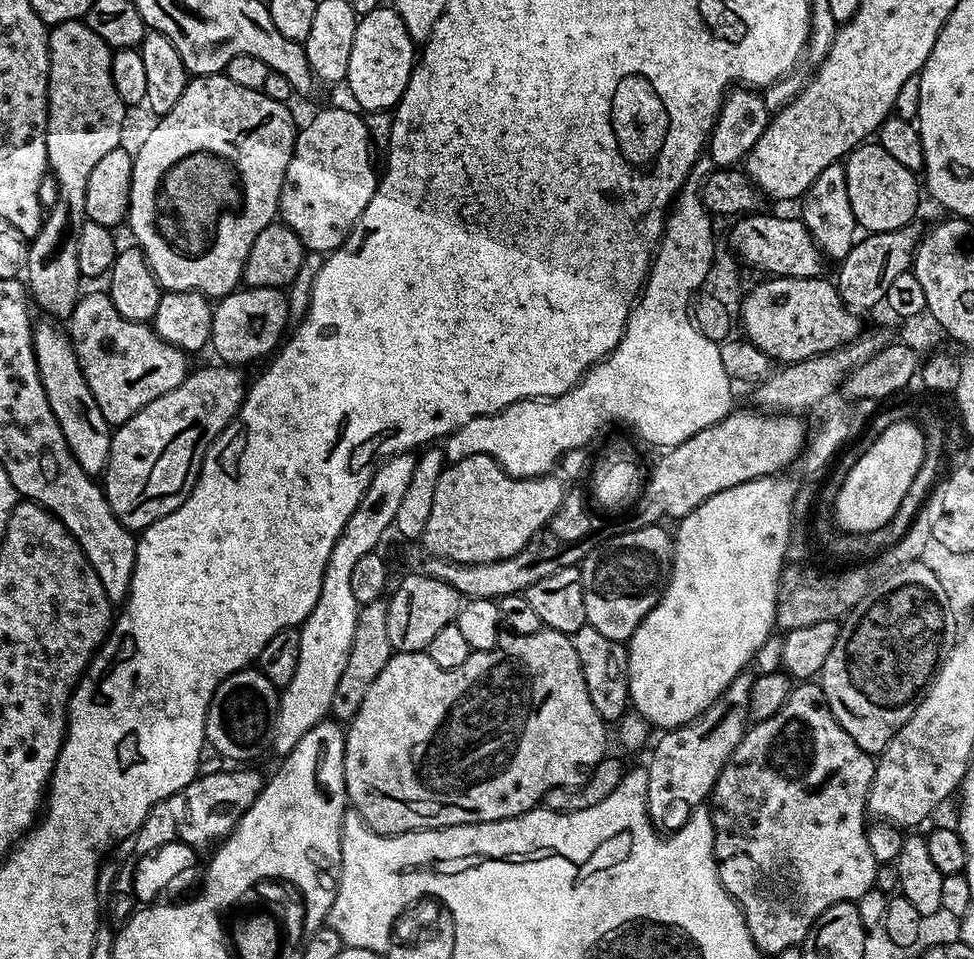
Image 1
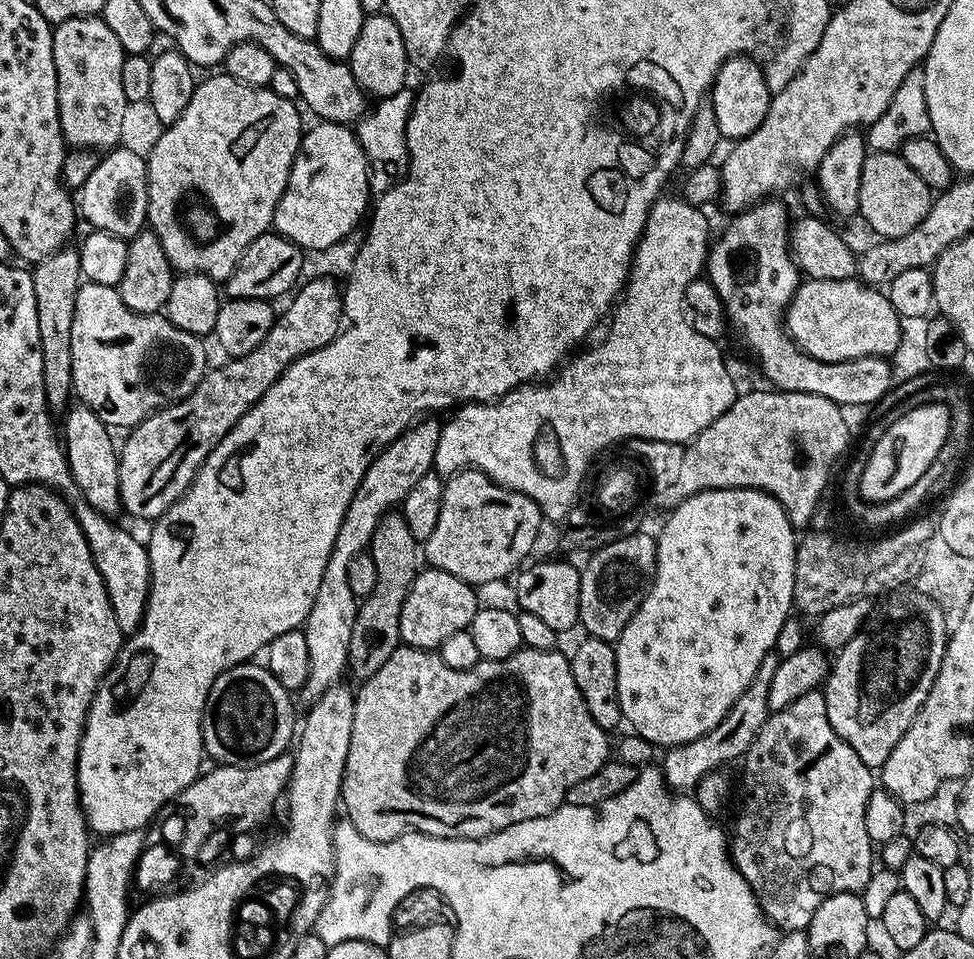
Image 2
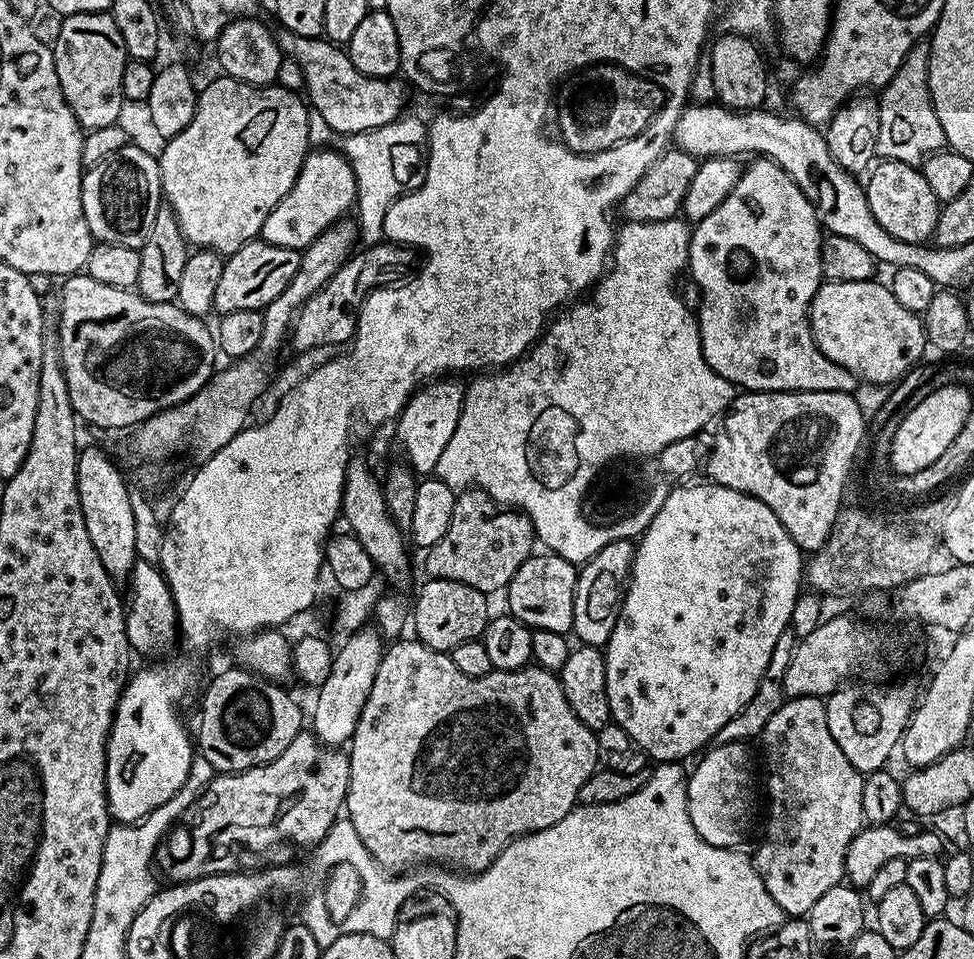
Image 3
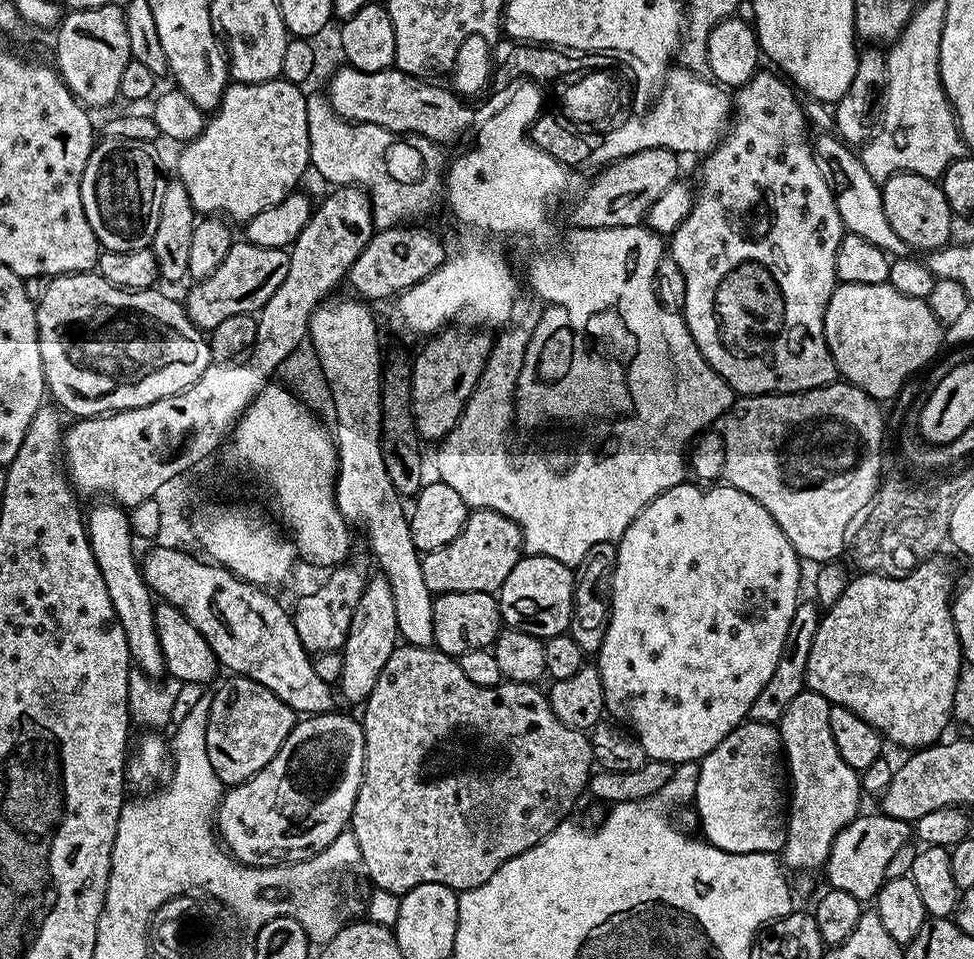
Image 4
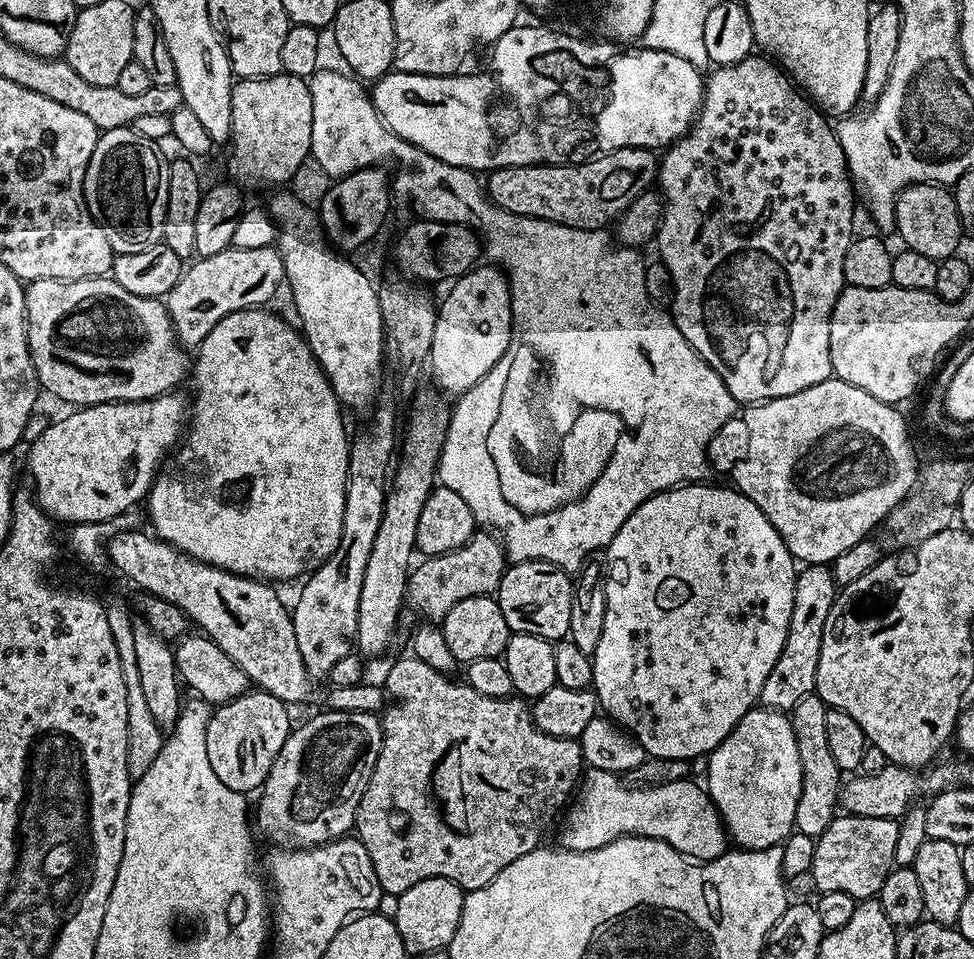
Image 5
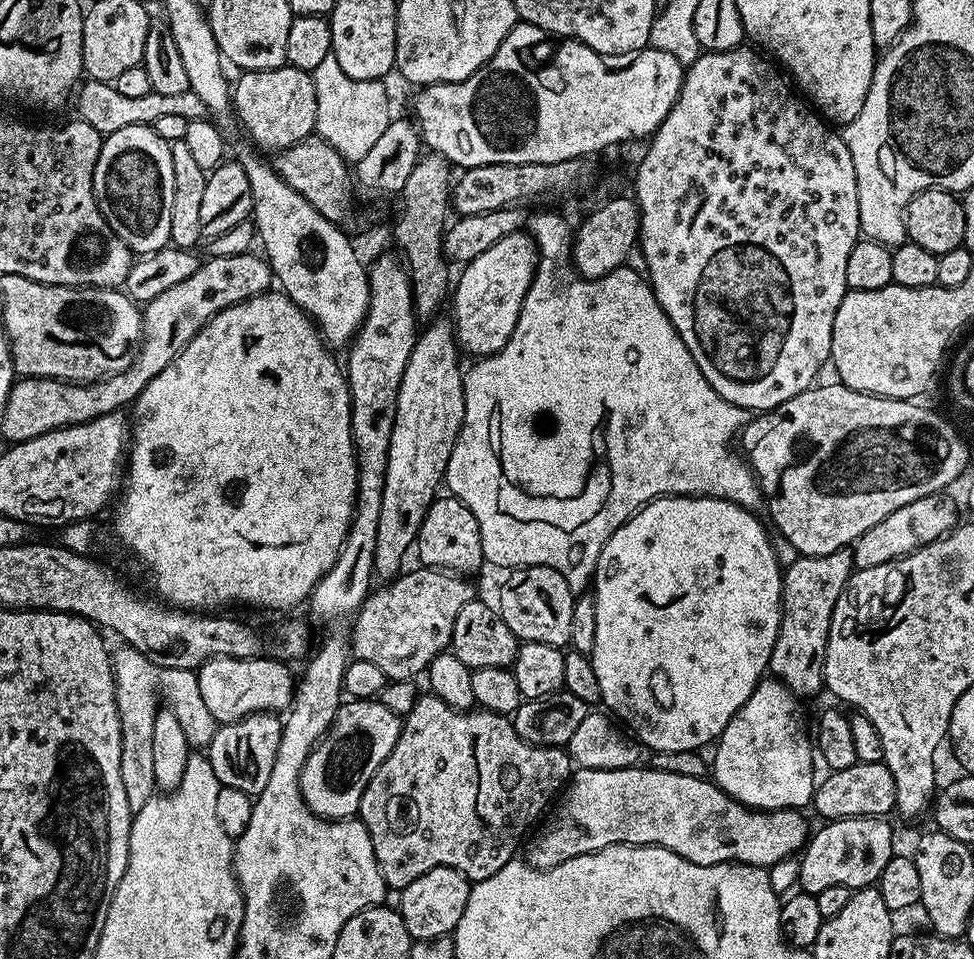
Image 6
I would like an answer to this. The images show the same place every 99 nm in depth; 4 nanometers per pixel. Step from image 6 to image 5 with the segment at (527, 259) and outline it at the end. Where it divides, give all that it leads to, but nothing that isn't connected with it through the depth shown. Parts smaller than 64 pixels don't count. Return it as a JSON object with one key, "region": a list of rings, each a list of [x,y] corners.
{"region":[[[473,267],[471,272],[465,272],[451,285],[448,297],[438,304],[436,321],[434,322],[434,342],[430,346],[428,364],[430,376],[436,379],[435,387],[441,393],[449,392],[452,398],[458,398],[466,390],[470,390],[482,379],[487,372],[506,354],[506,350],[512,341],[512,292],[508,288],[508,277],[499,267],[492,268]]]}

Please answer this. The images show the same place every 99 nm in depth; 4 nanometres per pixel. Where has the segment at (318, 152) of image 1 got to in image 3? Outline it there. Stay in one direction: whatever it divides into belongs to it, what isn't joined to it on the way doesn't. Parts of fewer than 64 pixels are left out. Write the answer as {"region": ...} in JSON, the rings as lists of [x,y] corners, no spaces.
{"region":[[[312,150],[304,158],[304,165],[286,198],[270,210],[262,222],[259,239],[274,246],[303,250],[309,248],[314,238],[321,236],[337,220],[347,217],[356,202],[356,179],[344,157],[332,150]]]}

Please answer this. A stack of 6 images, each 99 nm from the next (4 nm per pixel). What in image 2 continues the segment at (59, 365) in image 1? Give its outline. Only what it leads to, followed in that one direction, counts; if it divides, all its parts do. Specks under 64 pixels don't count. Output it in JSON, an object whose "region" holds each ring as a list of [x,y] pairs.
{"region":[[[82,403],[69,407],[68,411],[63,413],[62,420],[62,447],[68,458],[70,474],[80,491],[80,499],[94,506],[94,510],[98,510],[104,516],[119,517],[122,512],[118,486],[120,458],[117,441],[112,441],[113,433],[108,425],[102,422],[102,418],[94,414],[94,410],[90,410]]]}

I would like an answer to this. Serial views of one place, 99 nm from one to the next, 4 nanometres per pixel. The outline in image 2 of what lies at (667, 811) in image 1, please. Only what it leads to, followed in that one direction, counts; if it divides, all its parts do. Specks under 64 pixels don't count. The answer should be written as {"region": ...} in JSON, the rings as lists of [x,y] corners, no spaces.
{"region":[[[775,651],[768,652],[766,658],[762,658],[762,666],[758,666],[758,674],[746,690],[742,690],[742,698],[730,706],[726,718],[714,726],[704,736],[694,738],[694,742],[679,744],[667,749],[663,753],[664,764],[662,771],[665,781],[672,790],[692,790],[700,783],[700,779],[709,776],[712,772],[723,769],[723,764],[728,764],[731,760],[739,761],[747,752],[748,747],[758,738],[758,730],[767,722],[770,715],[768,703],[770,702],[770,678],[774,678],[774,670],[781,662],[780,656]]]}

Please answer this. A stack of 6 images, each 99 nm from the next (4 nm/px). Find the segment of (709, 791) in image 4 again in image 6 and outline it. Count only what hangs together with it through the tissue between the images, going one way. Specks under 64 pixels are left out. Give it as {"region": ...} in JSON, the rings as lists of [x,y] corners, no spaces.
{"region":[[[765,678],[761,680],[760,685],[754,690],[754,694],[750,694],[750,698],[746,698],[746,702],[738,710],[738,714],[734,714],[734,718],[730,718],[730,722],[726,726],[724,733],[720,735],[716,748],[716,761],[713,759],[710,764],[710,772],[714,777],[715,783],[728,796],[732,796],[738,803],[744,804],[748,808],[761,809],[765,812],[778,811],[779,808],[793,808],[804,810],[812,803],[813,796],[816,795],[816,785],[818,776],[812,773],[812,756],[814,760],[814,744],[810,739],[810,728],[804,725],[804,712],[800,709],[801,701],[791,690],[788,689],[782,681],[775,678]]]}

